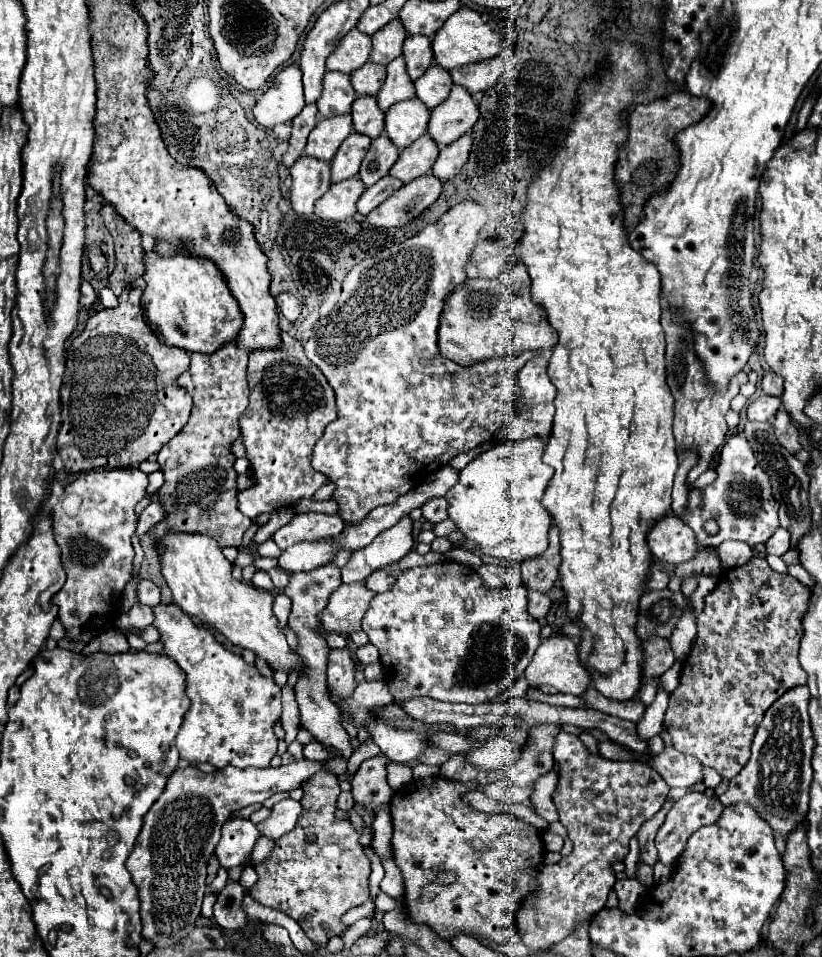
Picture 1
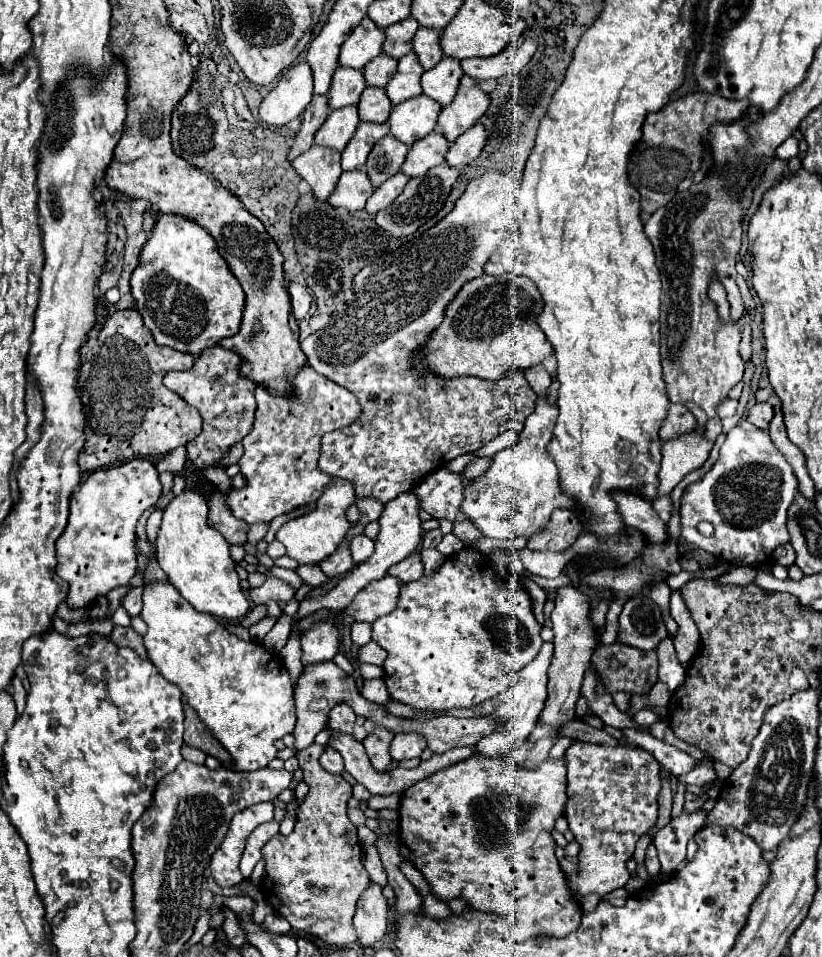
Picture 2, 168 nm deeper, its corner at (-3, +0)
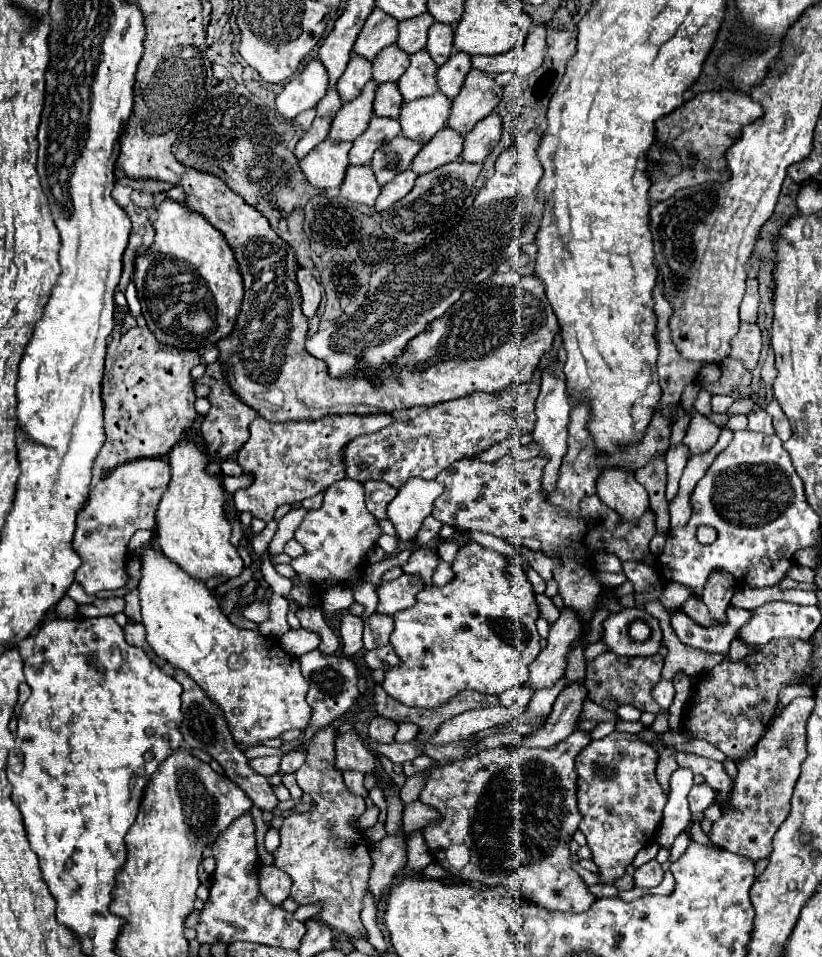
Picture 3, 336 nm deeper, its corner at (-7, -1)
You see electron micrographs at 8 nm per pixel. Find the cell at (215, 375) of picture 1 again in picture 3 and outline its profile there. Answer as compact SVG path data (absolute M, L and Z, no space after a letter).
M219 362L207 366L205 376L201 380L195 380L195 384L207 384L211 388L211 396L209 396L211 410L205 416L203 426L201 426L201 432L203 432L203 438L207 442L209 454L215 456L217 450L221 450L221 458L227 458L227 456L231 456L235 450L239 450L247 442L247 438L249 438L249 424L257 418L257 412L253 408L249 408L247 404L243 404L233 394L233 390L225 382L225 376L223 376L223 370L221 370Z

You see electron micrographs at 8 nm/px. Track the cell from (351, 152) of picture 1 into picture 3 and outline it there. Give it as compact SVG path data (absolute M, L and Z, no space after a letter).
M373 116L369 122L369 128L353 142L349 160L351 164L369 164L373 152L387 140L393 140L395 136L401 134L401 126L399 120L395 118L381 118L381 116Z

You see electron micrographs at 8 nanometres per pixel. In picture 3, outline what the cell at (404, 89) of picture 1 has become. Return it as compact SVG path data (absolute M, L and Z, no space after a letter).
M427 50L415 52L411 56L409 68L405 70L405 74L397 82L405 102L435 94L439 90L435 74L437 74L437 64L429 56L429 52Z

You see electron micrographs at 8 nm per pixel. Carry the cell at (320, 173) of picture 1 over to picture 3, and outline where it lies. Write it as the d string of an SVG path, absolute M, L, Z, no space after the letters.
M327 138L319 146L315 146L305 158L301 158L299 166L315 188L337 188L341 186L345 170L349 166L349 150L351 142L335 142Z

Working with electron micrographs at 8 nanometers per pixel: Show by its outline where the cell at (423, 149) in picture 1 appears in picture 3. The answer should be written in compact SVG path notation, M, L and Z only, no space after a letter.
M451 128L439 130L439 134L433 136L415 156L415 160L411 164L413 172L425 174L443 164L459 160L461 152L463 152L463 142L465 142L465 138L461 134L457 134L455 130L451 130Z

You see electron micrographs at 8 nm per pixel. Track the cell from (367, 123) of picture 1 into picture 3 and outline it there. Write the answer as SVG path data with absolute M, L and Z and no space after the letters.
M397 82L379 84L377 94L375 94L375 102L373 102L375 114L387 116L387 118L399 118L401 106L403 106L403 96L397 88Z

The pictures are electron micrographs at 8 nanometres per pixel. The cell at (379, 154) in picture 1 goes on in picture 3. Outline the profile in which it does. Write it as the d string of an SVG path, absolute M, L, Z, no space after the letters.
M397 136L397 138L385 142L373 154L373 160L371 160L371 168L377 176L379 186L385 186L397 174L407 170L419 150L421 150L421 144L415 140L409 140L405 136Z

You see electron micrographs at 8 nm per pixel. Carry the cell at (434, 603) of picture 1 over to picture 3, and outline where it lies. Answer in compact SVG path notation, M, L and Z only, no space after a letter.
M469 540L459 548L453 562L453 572L455 580L451 584L443 588L425 586L425 590L417 594L415 606L395 614L391 646L395 648L401 664L385 672L383 688L407 706L437 708L465 688L473 688L483 694L501 694L521 686L529 680L529 664L541 652L539 634L535 628L539 608L531 582L517 564L511 564L501 554Z

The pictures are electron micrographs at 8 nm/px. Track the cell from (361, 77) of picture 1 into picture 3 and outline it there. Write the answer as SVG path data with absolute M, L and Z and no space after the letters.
M397 44L387 46L373 60L373 80L377 80L377 84L393 80L397 82L401 74L407 70L407 66L409 66L409 54L405 54Z

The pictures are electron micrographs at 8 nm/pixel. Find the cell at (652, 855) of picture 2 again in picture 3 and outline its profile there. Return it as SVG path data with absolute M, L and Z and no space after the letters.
M649 860L647 864L637 868L633 880L635 880L635 888L655 888L663 880L663 870L657 860Z

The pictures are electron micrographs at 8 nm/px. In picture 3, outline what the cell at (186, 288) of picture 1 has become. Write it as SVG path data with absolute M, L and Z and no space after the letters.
M165 198L153 220L155 240L135 260L135 286L147 328L161 344L203 350L229 336L243 300L243 278L225 236L183 202Z

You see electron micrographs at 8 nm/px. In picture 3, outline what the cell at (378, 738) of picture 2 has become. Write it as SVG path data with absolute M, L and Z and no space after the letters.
M375 716L369 724L369 738L377 742L393 742L397 732L397 722L385 716Z

